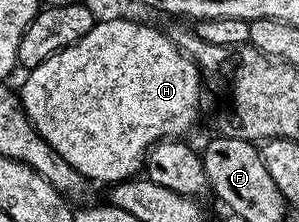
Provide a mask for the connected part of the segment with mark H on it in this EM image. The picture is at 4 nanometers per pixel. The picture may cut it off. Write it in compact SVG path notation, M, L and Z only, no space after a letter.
M99 19L94 28L88 30L88 34L84 34L84 38L77 40L72 46L53 52L44 62L40 62L40 66L29 69L25 75L26 81L23 82L22 88L20 87L20 99L22 109L25 110L26 116L30 120L30 125L42 135L44 142L48 142L48 146L52 146L52 150L56 150L56 154L60 154L60 158L64 158L64 162L68 162L68 166L72 166L77 172L84 174L91 182L99 180L103 186L131 179L137 173L134 171L137 168L139 171L143 167L146 153L158 141L185 137L187 135L185 132L197 122L198 107L202 104L204 76L198 65L174 45L173 40L165 31L161 32L160 29L153 28L150 24L137 24L134 20Z

